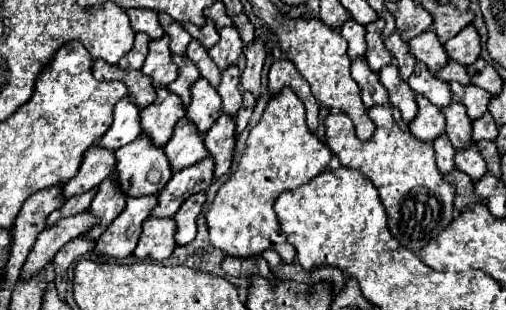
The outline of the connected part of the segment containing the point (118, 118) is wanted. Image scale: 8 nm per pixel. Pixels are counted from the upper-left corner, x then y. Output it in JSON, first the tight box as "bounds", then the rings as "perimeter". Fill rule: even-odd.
{"bounds":[98,97,140,151],"perimeter":[[[124,97],[114,107],[114,123],[112,127],[98,139],[100,147],[106,147],[110,151],[120,149],[122,145],[134,141],[140,131],[140,107],[130,101],[130,97]]]}

